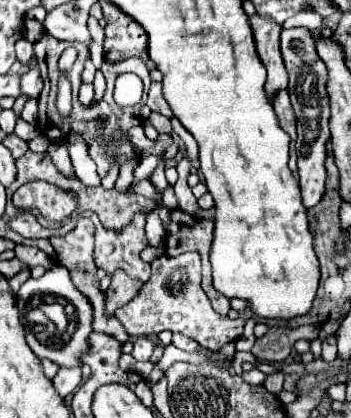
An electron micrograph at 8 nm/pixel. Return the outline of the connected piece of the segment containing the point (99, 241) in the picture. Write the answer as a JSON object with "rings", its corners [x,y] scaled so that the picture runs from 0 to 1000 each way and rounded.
{"rings":[[[242,505],[234,517],[259,524],[271,541],[271,596],[265,605],[265,624],[282,644],[299,644],[299,653],[316,663],[333,644],[350,644],[373,667],[390,667],[402,677],[413,677],[430,658],[430,634],[407,629],[396,605],[419,591],[419,567],[413,567],[413,514],[385,514],[373,543],[356,543],[345,557],[339,553],[305,553],[285,536],[276,514],[259,505]]]}

